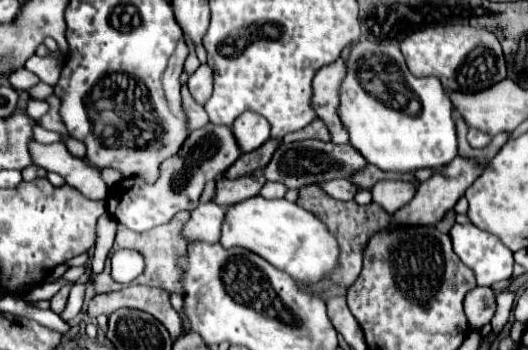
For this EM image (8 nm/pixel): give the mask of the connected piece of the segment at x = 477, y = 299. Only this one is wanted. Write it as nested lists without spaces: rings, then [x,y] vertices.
[[[480,285],[470,289],[464,299],[464,311],[472,329],[484,327],[486,323],[490,323],[496,311],[496,293],[490,287]]]

